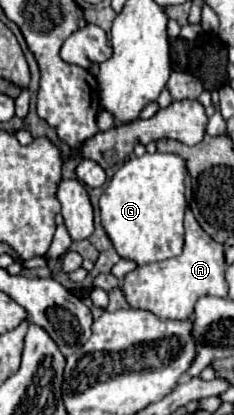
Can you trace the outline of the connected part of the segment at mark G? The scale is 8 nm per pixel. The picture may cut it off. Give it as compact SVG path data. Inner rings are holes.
M172 153L130 157L100 197L100 219L116 253L136 265L164 261L182 253L184 243L184 175L186 163Z

